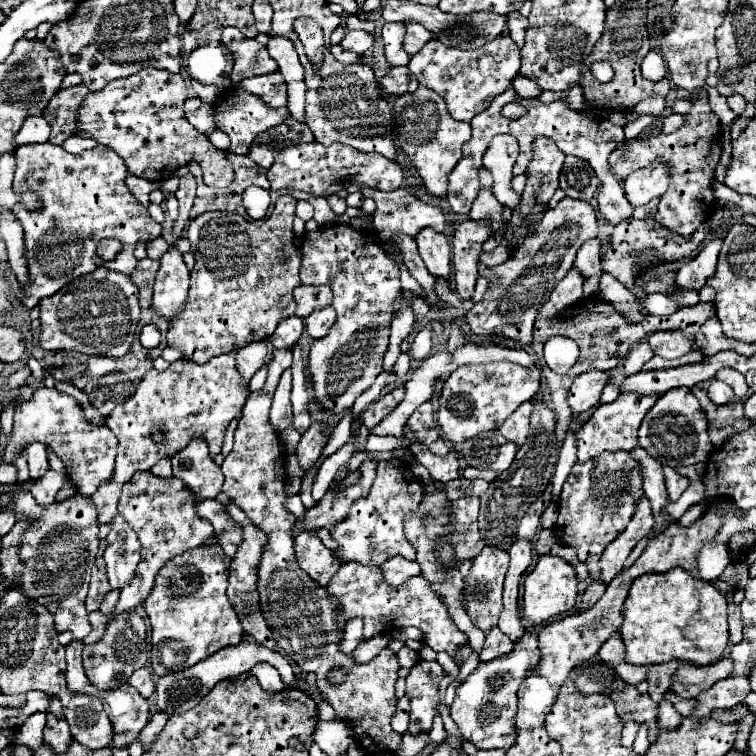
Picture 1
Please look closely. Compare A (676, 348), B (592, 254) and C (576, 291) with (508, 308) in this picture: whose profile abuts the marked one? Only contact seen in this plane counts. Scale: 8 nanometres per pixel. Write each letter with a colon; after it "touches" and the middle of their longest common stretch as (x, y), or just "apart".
A: apart
B: touches (580, 248)
C: touches (551, 291)

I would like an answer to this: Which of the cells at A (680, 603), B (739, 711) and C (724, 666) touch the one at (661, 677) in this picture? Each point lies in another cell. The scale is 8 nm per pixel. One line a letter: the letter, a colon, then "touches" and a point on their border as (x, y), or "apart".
A: touches (664, 662)
B: apart
C: touches (671, 676)

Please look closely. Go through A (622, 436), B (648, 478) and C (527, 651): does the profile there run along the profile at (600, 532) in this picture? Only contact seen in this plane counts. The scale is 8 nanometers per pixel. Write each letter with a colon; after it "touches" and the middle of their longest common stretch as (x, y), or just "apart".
A: touches (601, 453)
B: touches (639, 470)
C: apart

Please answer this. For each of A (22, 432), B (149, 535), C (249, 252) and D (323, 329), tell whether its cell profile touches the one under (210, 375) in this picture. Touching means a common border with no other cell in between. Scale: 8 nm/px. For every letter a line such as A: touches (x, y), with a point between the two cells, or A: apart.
A: touches (114, 458)
B: touches (127, 483)
C: touches (210, 358)
D: apart

